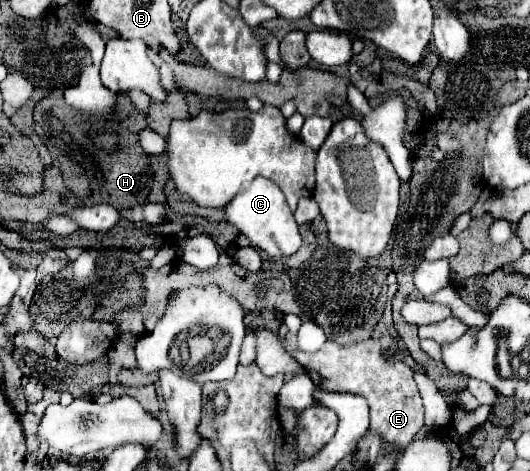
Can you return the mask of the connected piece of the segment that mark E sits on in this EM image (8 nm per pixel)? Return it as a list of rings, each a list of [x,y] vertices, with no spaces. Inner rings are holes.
[[[284,340],[282,344],[298,360],[298,364],[310,374],[310,378],[318,388],[328,392],[358,394],[366,398],[370,406],[370,430],[378,432],[380,438],[390,446],[394,444],[394,448],[404,450],[414,440],[414,436],[426,426],[422,398],[414,382],[414,370],[404,362],[386,360],[382,356],[378,342],[366,340],[352,346],[326,342],[314,354],[300,352],[294,344],[288,344]]]

